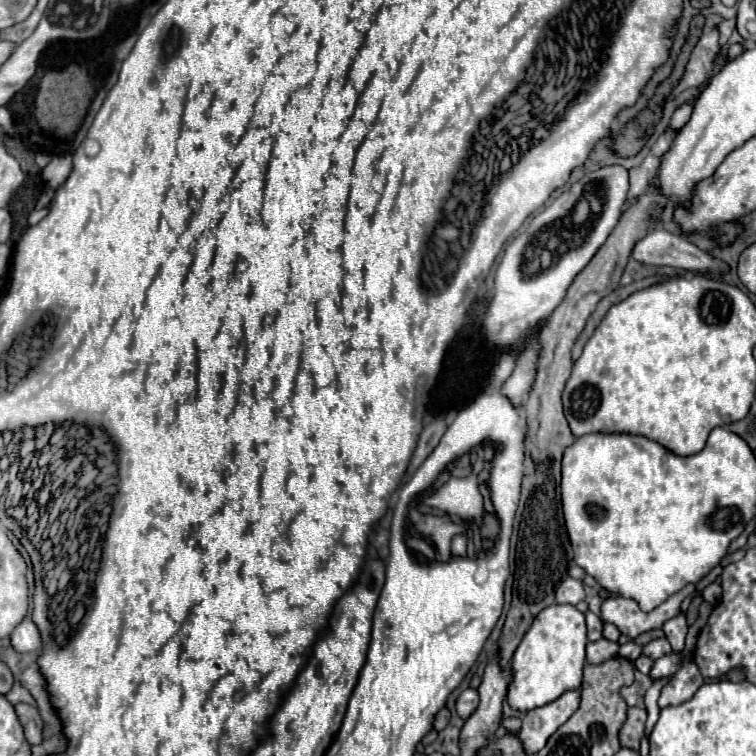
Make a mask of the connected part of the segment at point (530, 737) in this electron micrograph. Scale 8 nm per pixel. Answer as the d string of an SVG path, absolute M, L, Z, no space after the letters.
M576 688L564 692L558 700L546 706L530 710L522 720L522 730L520 730L520 738L526 742L526 748L530 752L542 750L546 740L578 710L580 698L582 690Z

